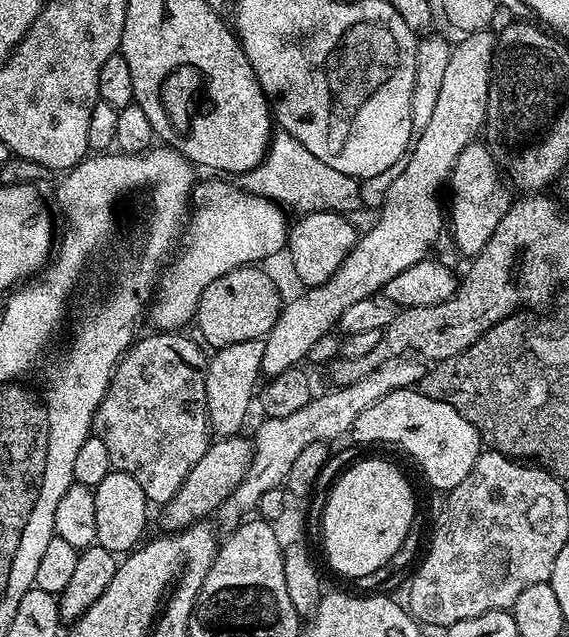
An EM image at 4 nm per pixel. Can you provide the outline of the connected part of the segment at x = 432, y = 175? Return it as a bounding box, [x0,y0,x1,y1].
[262,29,496,378]

